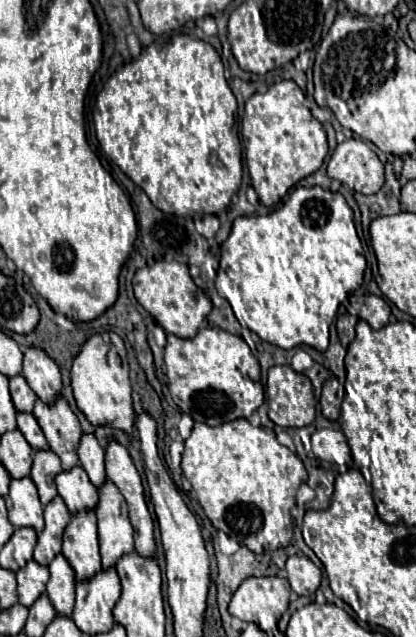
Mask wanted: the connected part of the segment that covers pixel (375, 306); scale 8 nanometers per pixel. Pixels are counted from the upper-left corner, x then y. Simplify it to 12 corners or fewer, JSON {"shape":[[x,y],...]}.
{"shape":[[369,295],[367,323],[381,329],[389,323],[391,309],[381,296]]}

